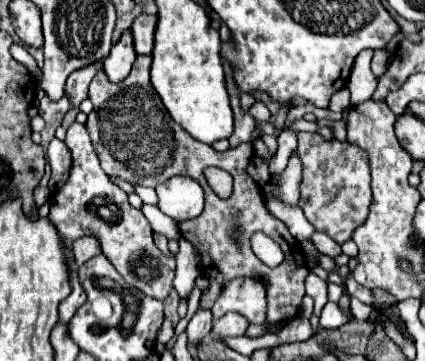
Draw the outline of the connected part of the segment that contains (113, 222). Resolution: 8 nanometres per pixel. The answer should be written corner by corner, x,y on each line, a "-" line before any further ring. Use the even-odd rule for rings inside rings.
74,121
66,131
64,143
72,153
72,167
66,183
50,197
50,221
56,225
58,233
66,241
94,235
100,241
102,253
116,267
116,271
120,271
128,285
164,301
172,291
176,267
174,259
166,259
158,251
152,237
152,227
144,213
132,209
132,205
128,203
128,195
102,171
100,159
92,147
86,127

